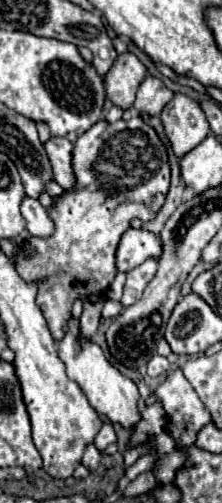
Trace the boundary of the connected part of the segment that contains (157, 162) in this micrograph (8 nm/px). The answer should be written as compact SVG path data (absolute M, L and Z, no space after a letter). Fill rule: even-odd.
M140 115L130 121L98 121L92 125L92 129L80 135L74 143L72 165L76 187L66 191L56 199L54 207L48 209L56 233L46 239L30 237L34 253L30 257L22 253L16 259L16 271L24 281L46 277L38 289L36 303L56 341L66 329L72 301L86 299L92 293L104 293L114 281L114 251L130 221L134 217L154 219L170 189L168 151L158 133ZM104 181L112 181L112 187L106 189Z

